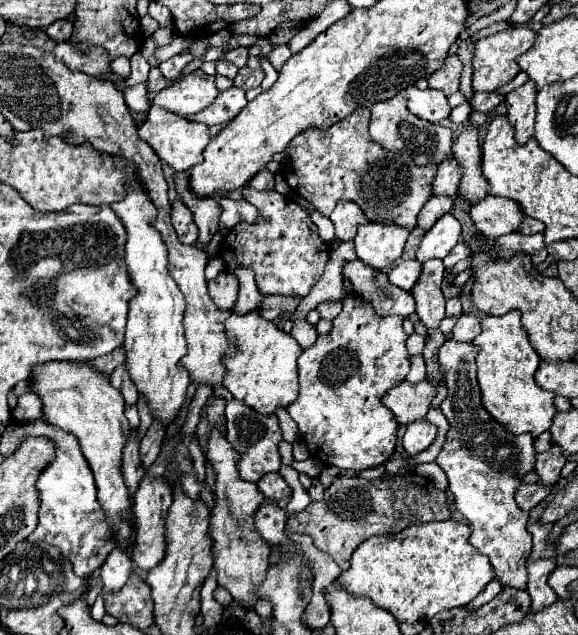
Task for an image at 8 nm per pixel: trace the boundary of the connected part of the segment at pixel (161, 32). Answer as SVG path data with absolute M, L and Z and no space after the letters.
M171 26L171 30L169 28L159 28L151 38L157 42L157 46L165 46L175 38L175 30L173 30L173 26Z

